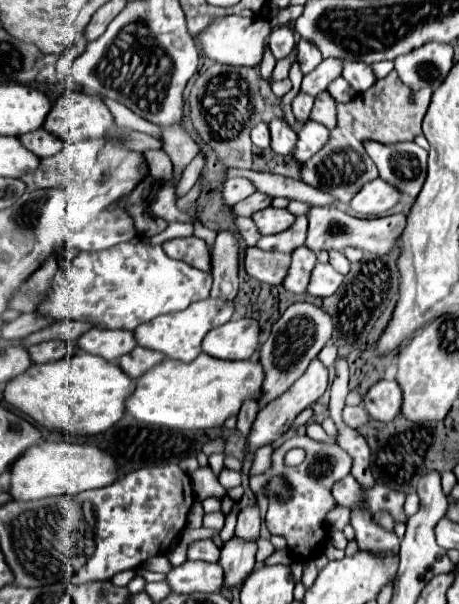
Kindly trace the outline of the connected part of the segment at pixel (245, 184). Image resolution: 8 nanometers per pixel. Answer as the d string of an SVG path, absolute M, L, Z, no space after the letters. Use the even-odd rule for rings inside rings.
M232 177L232 179L228 179L228 181L224 183L224 187L222 187L222 197L224 197L224 201L226 201L228 205L238 203L238 201L250 197L252 193L256 193L256 187L254 187L254 183L252 183L250 179L246 179L246 177Z

